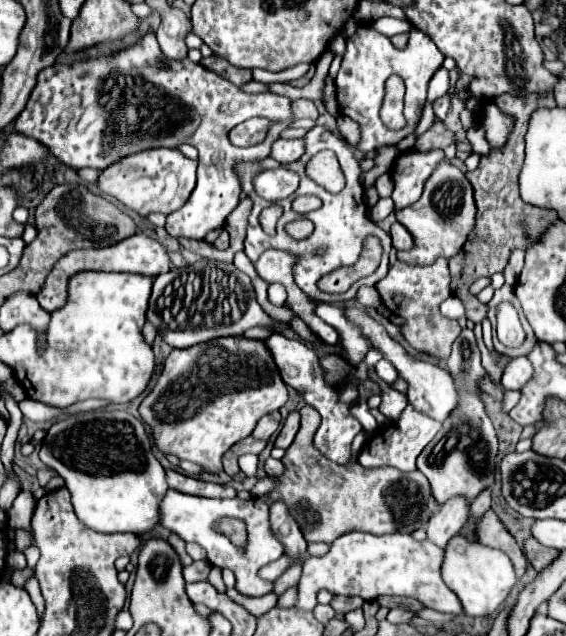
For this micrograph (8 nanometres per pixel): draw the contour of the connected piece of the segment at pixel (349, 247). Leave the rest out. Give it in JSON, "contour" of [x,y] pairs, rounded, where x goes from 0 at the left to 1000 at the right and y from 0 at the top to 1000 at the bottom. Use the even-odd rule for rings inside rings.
{"contour":[[[560,197],[560,200],[553,200],[549,206],[542,206],[542,212],[539,212],[539,244],[535,244],[528,253],[511,256],[507,263],[518,266],[518,269],[532,278],[532,288],[528,288],[525,303],[518,303],[518,307],[507,310],[504,316],[493,316],[493,319],[489,319],[489,322],[496,322],[496,325],[504,329],[504,335],[500,335],[500,341],[496,341],[496,347],[493,347],[493,354],[489,354],[489,366],[486,366],[486,369],[472,369],[472,366],[461,360],[454,341],[458,341],[461,329],[475,325],[475,319],[472,319],[468,313],[461,313],[461,310],[447,300],[447,291],[443,291],[443,253],[419,253],[419,275],[422,275],[422,281],[426,281],[426,294],[429,294],[429,300],[436,303],[436,310],[447,316],[447,329],[443,329],[440,354],[436,354],[436,373],[433,373],[433,401],[440,401],[440,407],[454,407],[454,404],[461,401],[461,395],[468,395],[468,392],[479,392],[479,388],[482,388],[482,392],[507,392],[507,395],[528,401],[528,414],[525,414],[525,420],[521,420],[521,445],[525,445],[549,470],[567,473],[567,476],[592,476],[592,473],[627,470],[634,451],[641,451],[641,448],[652,448],[652,451],[655,451],[655,448],[663,448],[670,439],[677,439],[677,436],[684,432],[684,423],[687,423],[687,395],[691,395],[691,373],[687,373],[673,357],[666,357],[666,354],[652,344],[652,338],[648,338],[648,322],[645,322],[645,316],[641,316],[641,291],[638,291],[638,285],[634,285],[641,269],[638,269],[634,250],[631,250],[631,244],[627,244],[627,234],[624,234],[620,228],[613,228],[599,212],[592,212],[592,209],[585,209],[581,203]],[[567,234],[588,234],[588,237],[595,241],[595,250],[599,250],[602,266],[606,266],[606,272],[610,272],[613,291],[610,291],[610,297],[606,297],[602,303],[595,303],[595,307],[574,300],[567,291],[553,288],[553,285],[539,275],[539,259],[542,259],[542,253],[546,253],[560,237],[567,237]],[[539,303],[553,303],[553,307],[567,310],[567,313],[571,313],[571,325],[542,338],[542,344],[549,344],[553,354],[557,354],[553,366],[549,366],[542,376],[518,376],[518,373],[504,363],[504,354],[514,351],[514,347],[521,347],[521,344],[532,344],[532,338],[525,338],[525,335],[514,329],[514,319],[518,319],[521,310],[539,307]],[[652,369],[670,373],[670,379],[673,379],[673,385],[677,385],[677,407],[673,407],[670,423],[666,423],[659,432],[641,436],[641,439],[634,439],[631,445],[624,445],[624,451],[620,451],[613,461],[574,461],[574,458],[567,458],[567,454],[560,451],[560,442],[564,442],[571,432],[578,432],[578,429],[585,429],[585,426],[592,426],[592,423],[599,423],[599,420],[627,417],[631,407],[634,407],[634,401],[638,401],[638,395],[641,395],[641,376],[648,376]]]}

